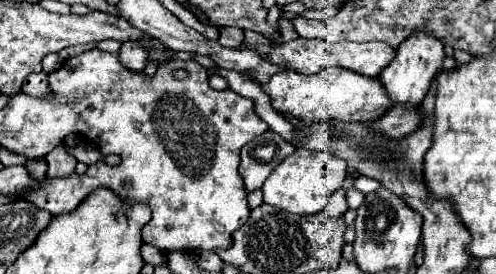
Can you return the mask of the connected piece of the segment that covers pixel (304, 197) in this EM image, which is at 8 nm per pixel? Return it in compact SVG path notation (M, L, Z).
M297 148L265 180L261 188L263 200L291 214L317 214L325 208L325 204L329 202L329 196L341 188L345 174L347 174L345 160L329 152L313 152L313 150Z

